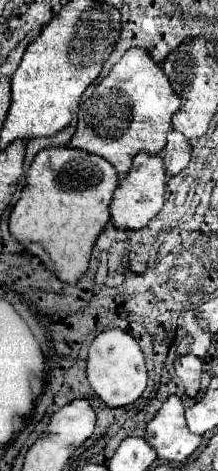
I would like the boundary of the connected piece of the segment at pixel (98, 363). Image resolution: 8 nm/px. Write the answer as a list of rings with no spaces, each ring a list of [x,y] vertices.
[[[110,329],[100,333],[88,349],[86,359],[86,377],[94,393],[108,405],[108,407],[126,407],[134,403],[142,391],[146,389],[148,375],[144,367],[144,353],[134,337],[130,337],[126,331]]]

